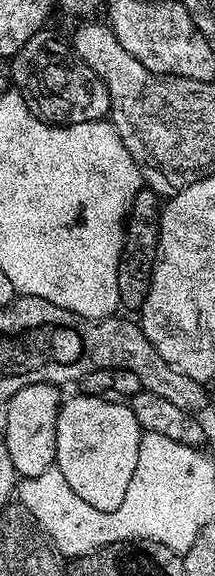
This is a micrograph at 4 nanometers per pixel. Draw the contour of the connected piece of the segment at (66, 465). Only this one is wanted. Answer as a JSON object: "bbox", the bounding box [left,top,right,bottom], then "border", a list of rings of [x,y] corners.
{"bbox":[55,395,142,512],"border":[[[75,395],[60,405],[55,467],[66,478],[70,490],[78,494],[81,504],[99,512],[113,512],[124,501],[130,478],[134,478],[142,431],[127,403],[102,396]]]}

